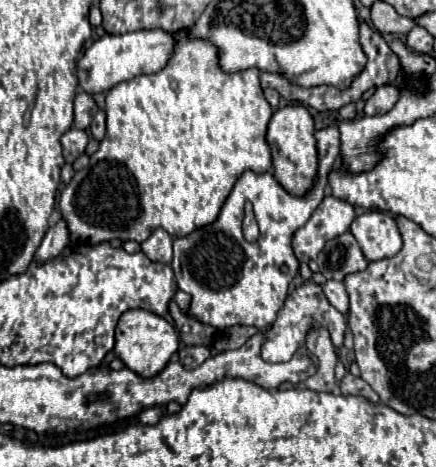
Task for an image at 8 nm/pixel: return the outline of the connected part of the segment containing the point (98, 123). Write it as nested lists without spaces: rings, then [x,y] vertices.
[[[99,110],[99,112],[95,114],[93,122],[91,122],[91,136],[93,136],[97,142],[101,142],[103,136],[105,136],[105,112],[103,112],[103,110]]]

